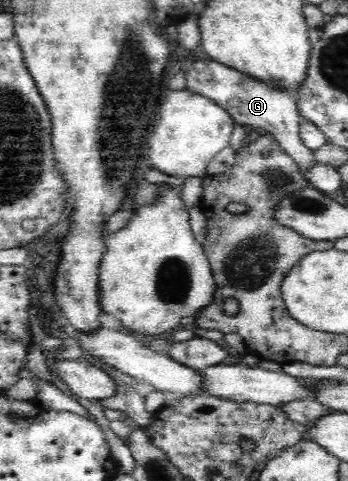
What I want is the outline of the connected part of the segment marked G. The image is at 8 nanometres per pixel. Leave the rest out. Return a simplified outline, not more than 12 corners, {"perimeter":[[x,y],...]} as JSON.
{"perimeter":[[197,59],[187,89],[250,132],[270,133],[303,171],[317,164],[299,135],[297,90],[215,59]]}

